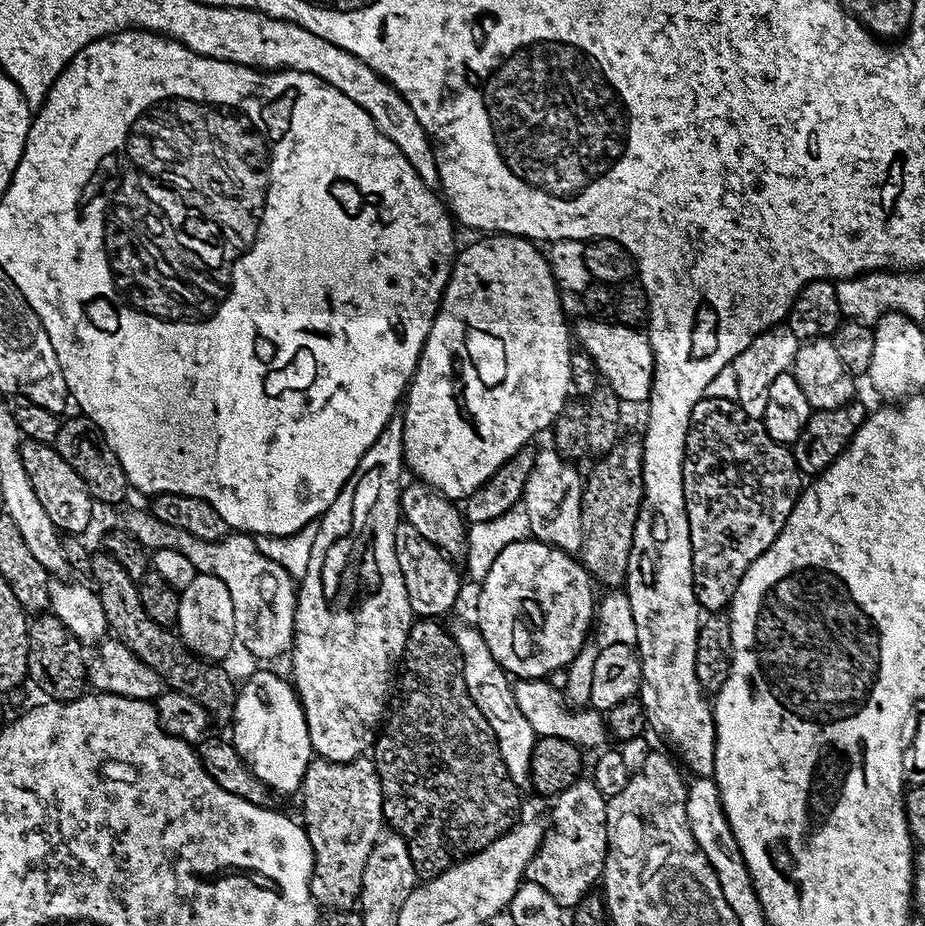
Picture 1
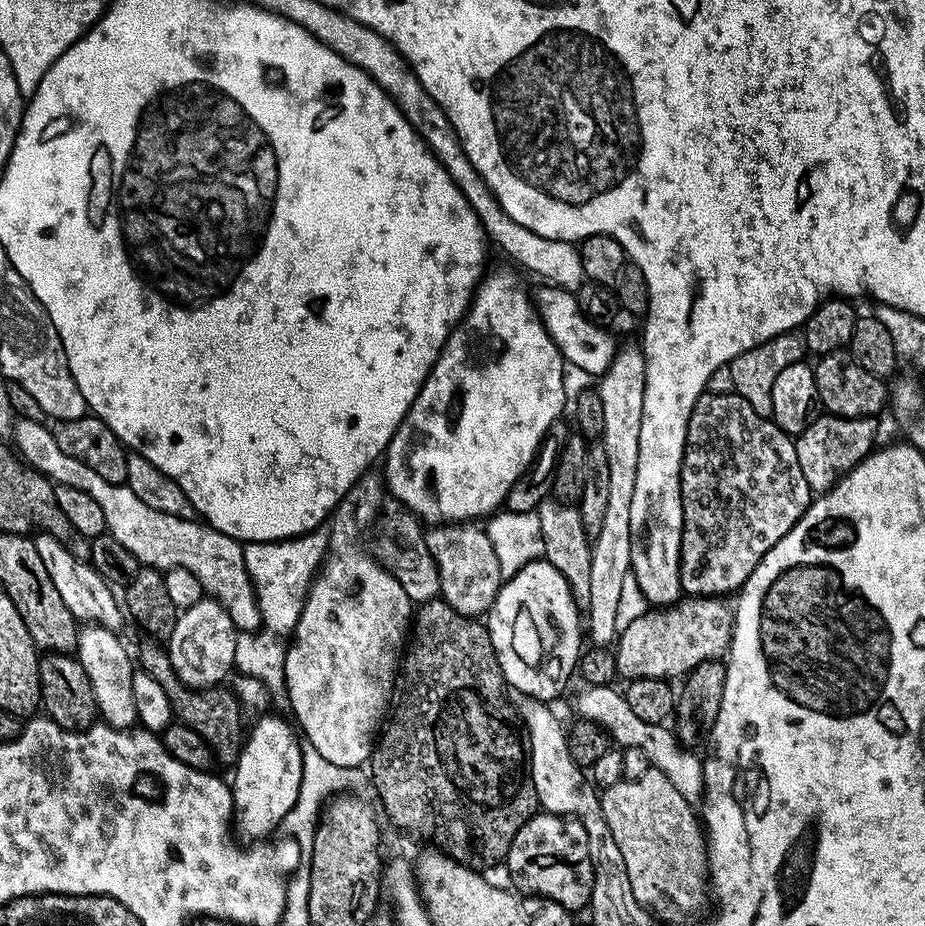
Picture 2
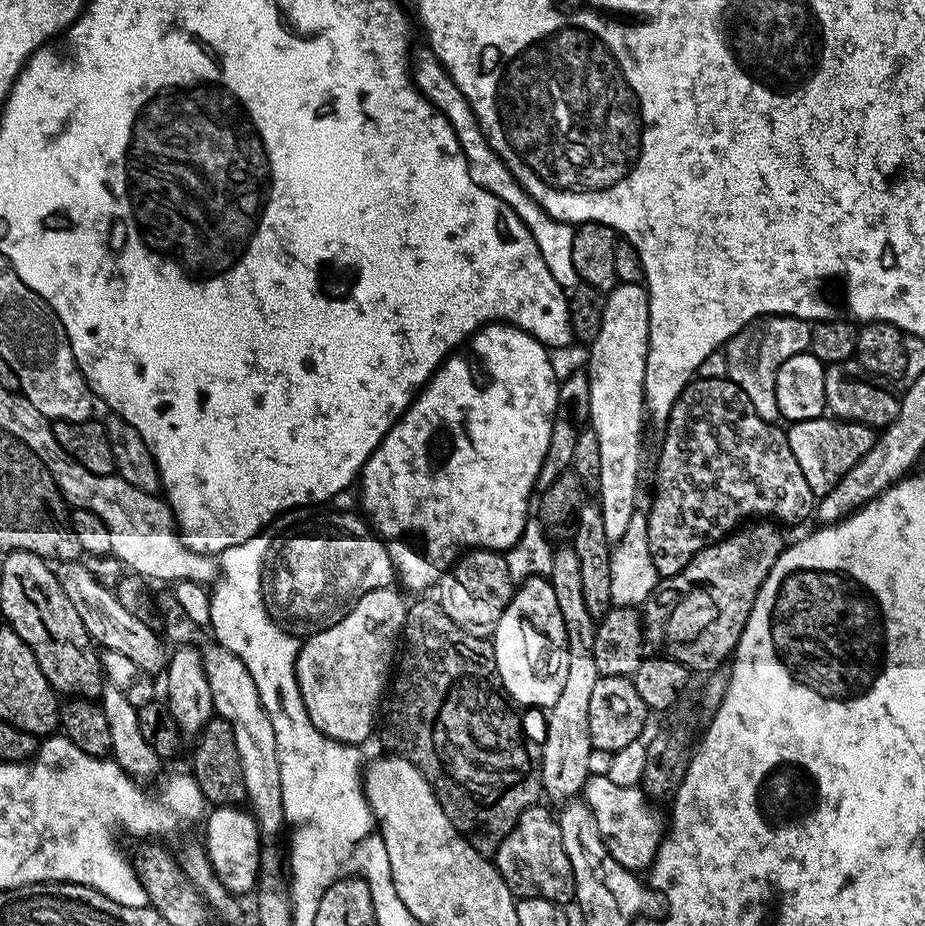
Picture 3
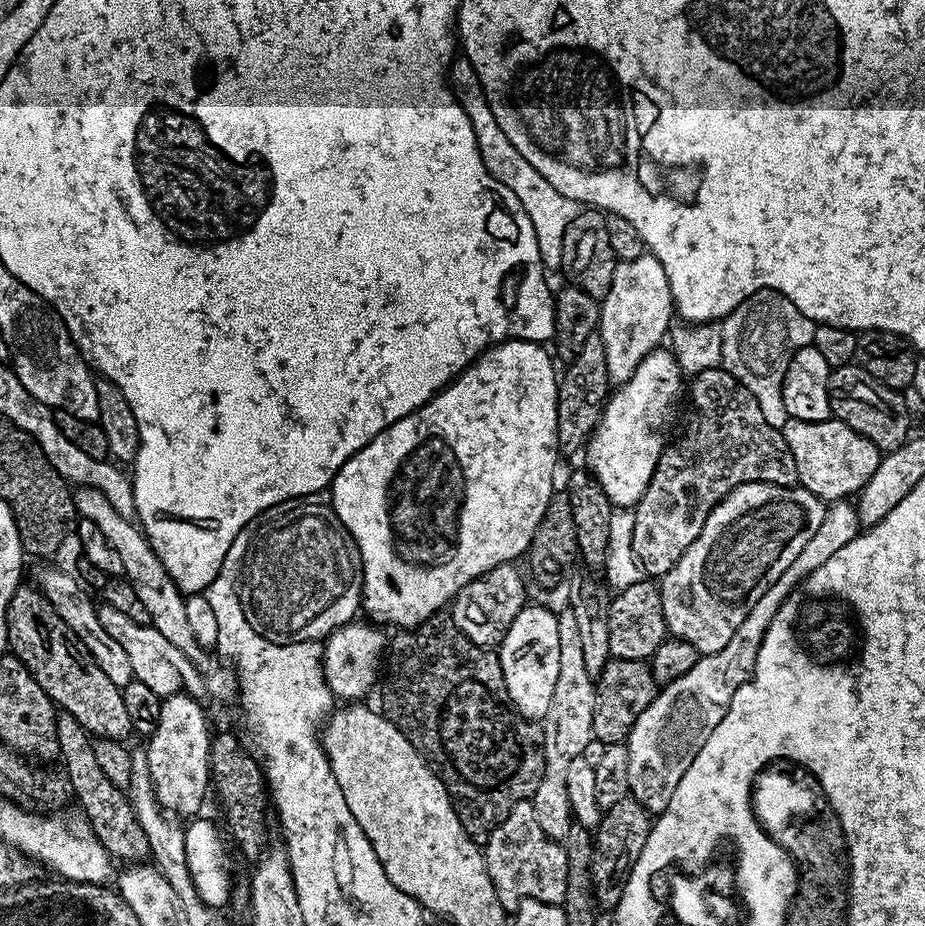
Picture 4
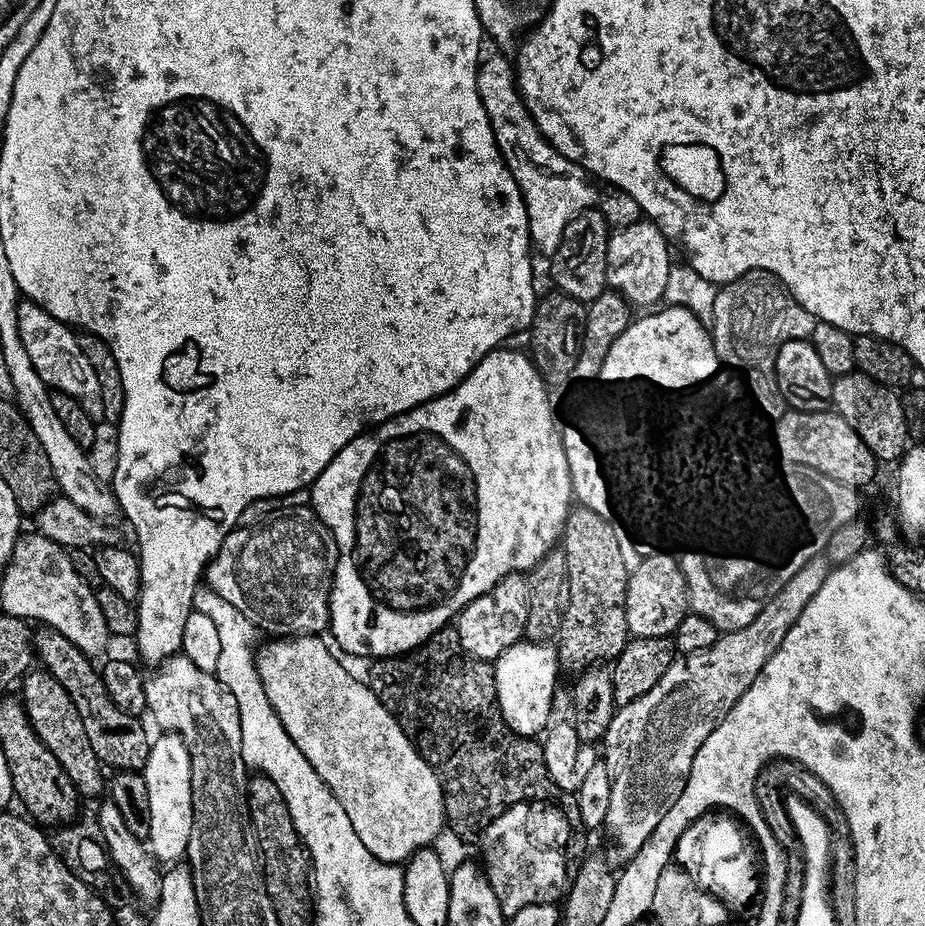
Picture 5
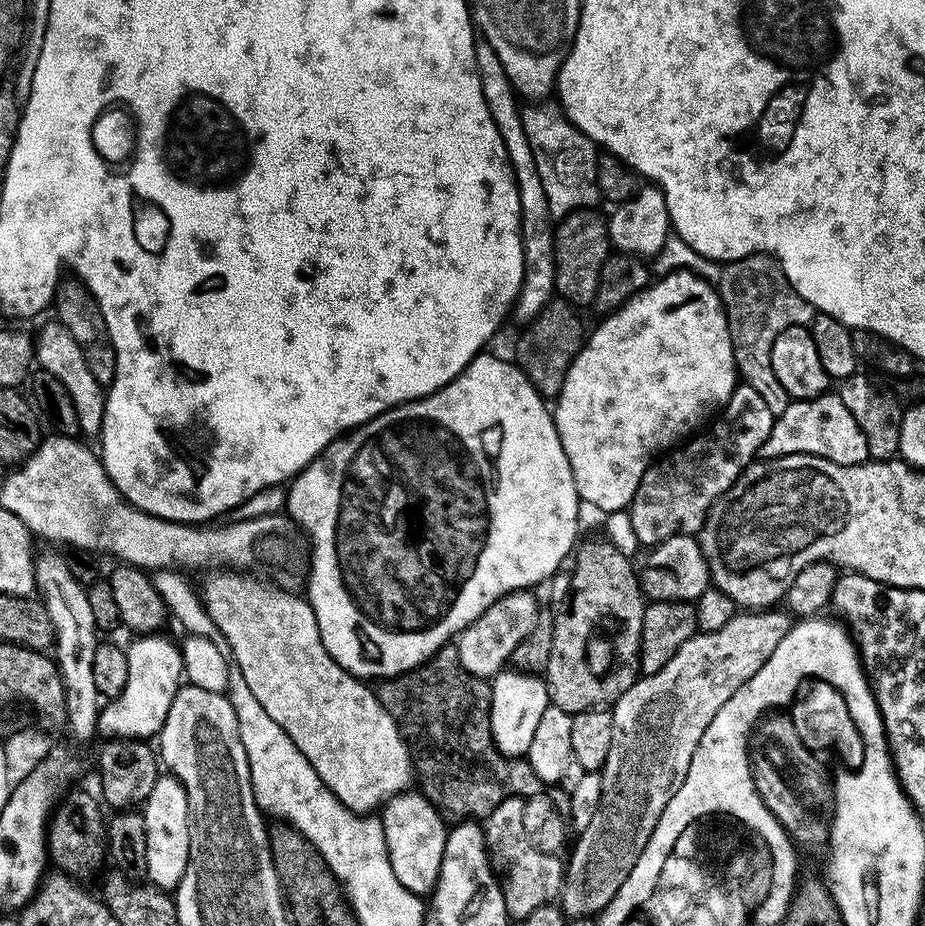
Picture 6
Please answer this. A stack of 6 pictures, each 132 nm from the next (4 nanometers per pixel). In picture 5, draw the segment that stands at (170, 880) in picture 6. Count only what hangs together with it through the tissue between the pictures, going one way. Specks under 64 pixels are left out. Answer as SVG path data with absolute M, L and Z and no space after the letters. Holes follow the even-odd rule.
M160 734L151 741L146 766L143 768L146 778L146 791L150 793L150 834L147 847L161 865L171 866L185 859L190 842L190 826L192 825L192 771L190 770L190 754L186 750L186 742L175 734Z

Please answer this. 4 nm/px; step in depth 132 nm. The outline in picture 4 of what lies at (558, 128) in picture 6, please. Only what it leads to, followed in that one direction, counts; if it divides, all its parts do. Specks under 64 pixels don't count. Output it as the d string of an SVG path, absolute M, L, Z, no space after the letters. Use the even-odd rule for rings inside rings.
M467 62L461 63L460 73L457 74L456 80L460 83L458 99L474 126L476 139L480 141L481 149L488 150L488 147L492 147L492 152L483 153L488 173L510 190L514 190L514 198L522 202L522 210L526 210L534 226L534 234L538 238L538 250L544 261L545 269L559 269L562 262L562 238L566 234L566 226L570 226L570 222L574 222L576 215L582 211L581 205L575 200L558 194L558 190L554 190L554 186L550 186L550 182L546 182L546 178L542 178L542 174L538 174L538 170L534 170L534 166L530 166L530 162L526 162L526 158L518 154L518 150L508 141L506 134L502 134L502 130L496 127L484 92L480 88L480 80Z

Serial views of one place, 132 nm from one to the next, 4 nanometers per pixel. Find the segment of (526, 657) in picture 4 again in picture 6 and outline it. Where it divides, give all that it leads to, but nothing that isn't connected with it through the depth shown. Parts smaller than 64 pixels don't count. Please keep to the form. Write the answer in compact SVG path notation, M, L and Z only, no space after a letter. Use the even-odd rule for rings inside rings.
M515 670L499 672L491 677L492 709L490 726L496 749L506 758L527 757L530 741L534 739L534 730L549 706L548 686L539 675Z

